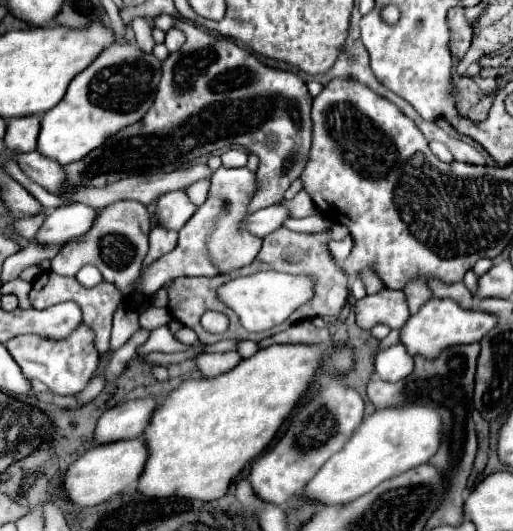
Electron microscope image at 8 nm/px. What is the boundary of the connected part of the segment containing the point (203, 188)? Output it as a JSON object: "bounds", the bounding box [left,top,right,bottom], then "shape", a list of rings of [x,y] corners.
{"bounds":[188,181,210,207],"shape":[[[198,181],[198,183],[194,183],[194,185],[188,187],[188,197],[192,199],[194,205],[200,207],[206,201],[208,191],[210,191],[210,181]]]}

